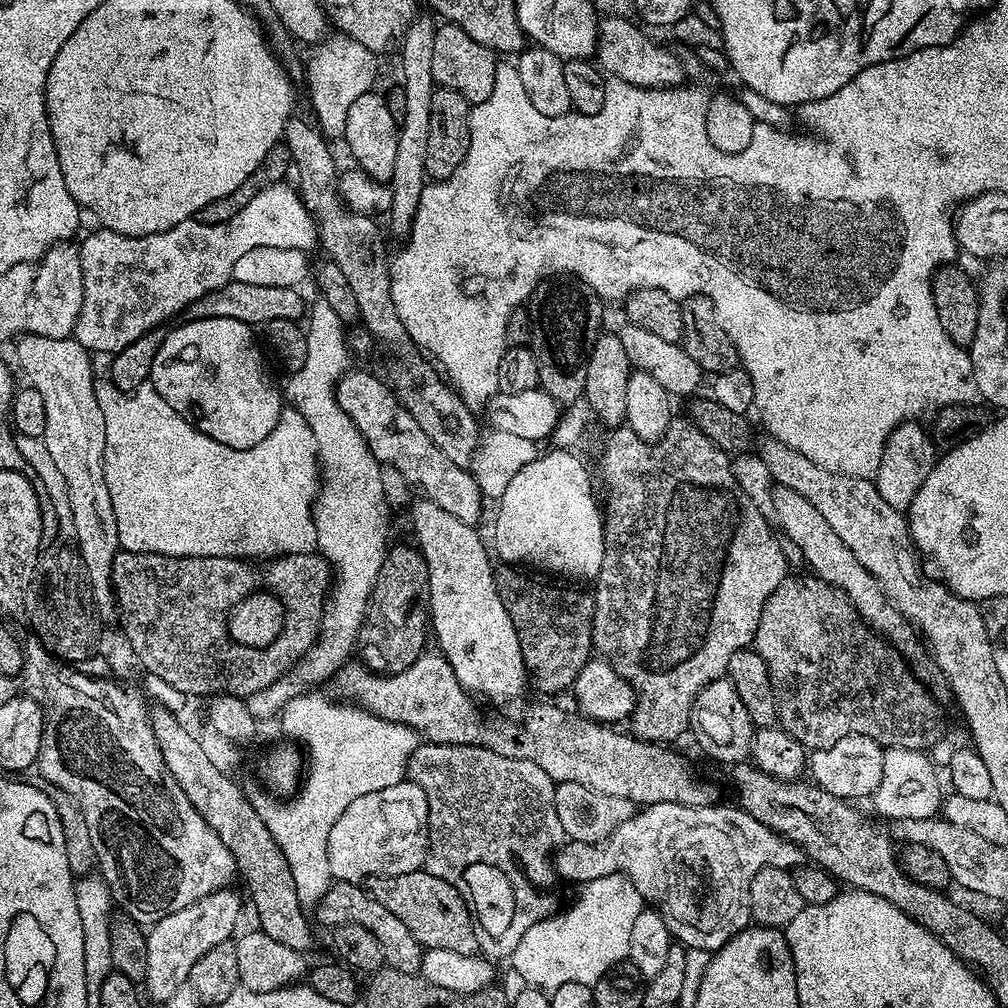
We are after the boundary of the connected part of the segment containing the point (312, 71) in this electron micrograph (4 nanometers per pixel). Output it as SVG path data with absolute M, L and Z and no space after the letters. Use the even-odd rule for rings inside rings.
M343 34L325 39L315 45L312 61L308 64L308 88L312 91L312 108L316 111L319 131L325 137L343 137L346 130L346 114L350 105L362 94L373 91L376 80L377 53Z

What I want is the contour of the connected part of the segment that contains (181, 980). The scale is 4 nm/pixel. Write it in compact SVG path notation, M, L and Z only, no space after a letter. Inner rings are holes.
M227 887L206 894L206 898L182 910L159 917L153 923L156 925L147 929L146 974L142 981L147 999L149 996L152 1000L168 1000L176 991L177 995L188 984L194 962L198 962L198 958L202 958L208 950L214 950L214 946L233 939L232 931L240 920L240 896L232 891L231 887Z

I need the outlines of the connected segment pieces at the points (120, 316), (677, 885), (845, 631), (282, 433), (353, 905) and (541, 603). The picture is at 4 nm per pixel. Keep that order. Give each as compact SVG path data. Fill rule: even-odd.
M288 182L271 184L266 190L254 194L254 198L250 198L250 202L246 202L246 206L238 210L238 214L219 222L193 218L178 222L178 226L165 232L145 236L123 236L111 232L109 228L97 227L97 232L90 233L78 244L82 264L82 310L78 314L75 340L88 349L89 353L115 354L130 346L130 342L138 342L138 338L142 338L150 330L167 325L171 316L176 316L179 312L181 315L190 305L198 302L202 294L223 288L232 279L234 264L238 262L238 258L242 258L242 254L246 254L246 250L254 250L258 246L282 246L308 252L312 247L316 248L316 220L308 212L299 191L293 186L292 188Z
M654 803L647 805L622 826L611 832L606 840L598 843L567 841L553 857L555 873L568 880L585 884L594 878L618 873L630 878L635 889L654 905L666 922L673 939L687 949L706 950L712 953L720 949L730 938L749 927L747 916L750 902L750 882L762 868L792 870L804 860L800 845L785 839L779 833L758 822L749 812L733 806L694 805L682 803Z
M786 578L774 590L771 602L762 610L762 618L758 622L754 647L759 652L761 658L766 662L770 680L776 691L776 702L780 705L779 727L785 728L799 744L804 745L805 749L815 750L818 748L829 748L847 736L865 736L871 740L877 740L882 746L888 748L912 748L915 752L930 750L943 738L946 731L944 724L944 712L940 709L940 704L924 689L924 684L911 672L909 661L905 660L893 644L889 644L884 637L880 636L866 623L858 614L856 607L850 602L848 595L841 588L834 588L831 584L825 584L819 579L792 580ZM788 604L797 604L804 611L804 624L800 624L800 616Z
M97 379L96 397L102 410L102 418L106 422L106 446L104 447L104 481L110 490L110 502L114 508L114 518L118 526L120 547L125 552L157 552L163 556L234 556L237 558L252 558L248 556L264 556L275 558L290 554L306 554L316 552L316 523L312 521L312 509L316 502L318 485L322 479L319 463L316 459L316 443L314 434L302 418L300 411L288 406L281 411L278 422L262 442L249 448L231 448L206 434L202 434L186 418L179 416L175 410L158 394L151 383L138 386L132 392L122 393L112 385L111 379Z
M337 880L332 883L320 903L316 905L314 915L329 930L335 929L341 923L342 918L345 921L366 926L366 930L370 930L370 934L374 934L374 938L378 938L378 943L382 945L384 963L387 967L413 974L421 971L425 949L412 937L410 930L406 930L406 922L390 914L390 910L386 910L386 906L382 906L382 902L373 898L372 893L361 887L359 883L351 880Z
M512 566L496 572L496 585L502 602L516 627L524 664L531 683L544 692L564 692L573 687L586 662L593 655L592 619L596 613L595 595L543 584L532 576L519 576Z

